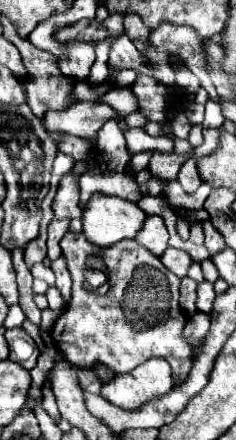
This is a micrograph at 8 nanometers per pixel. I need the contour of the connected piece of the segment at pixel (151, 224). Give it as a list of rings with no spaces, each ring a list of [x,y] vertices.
[[[149,214],[149,216],[145,218],[143,228],[141,228],[139,234],[135,236],[135,240],[137,240],[143,248],[151,250],[155,256],[161,256],[161,254],[165,252],[165,248],[167,248],[167,240],[169,240],[169,232],[167,232],[167,228],[165,228],[163,218]]]

